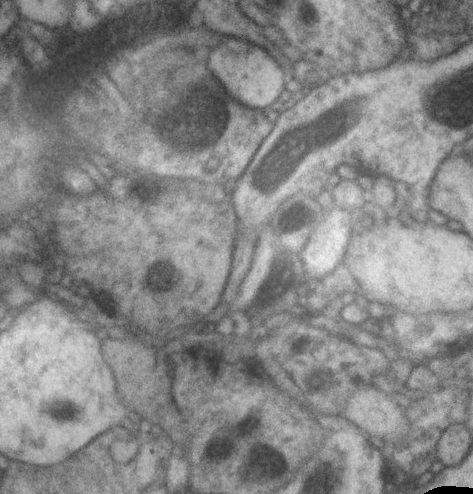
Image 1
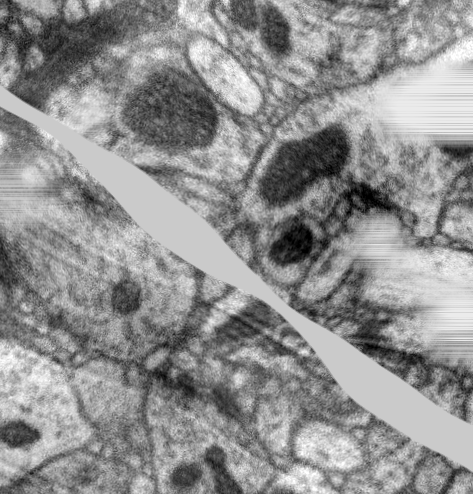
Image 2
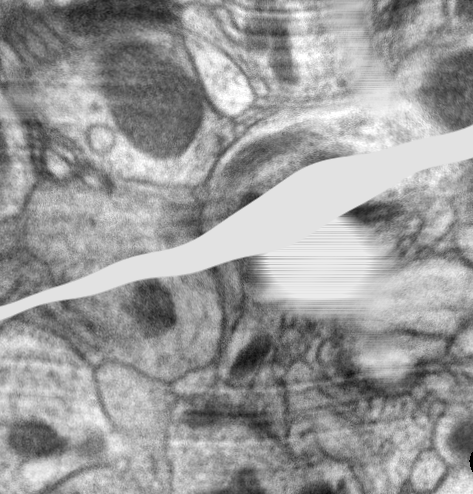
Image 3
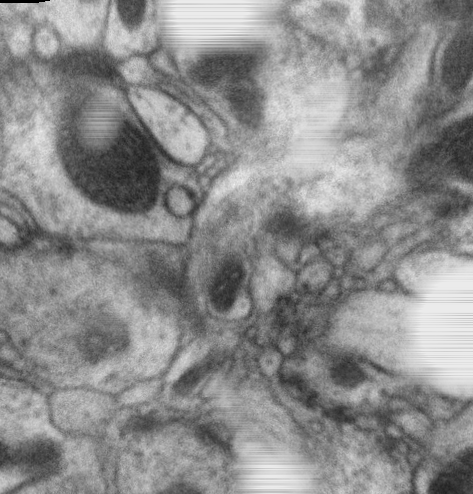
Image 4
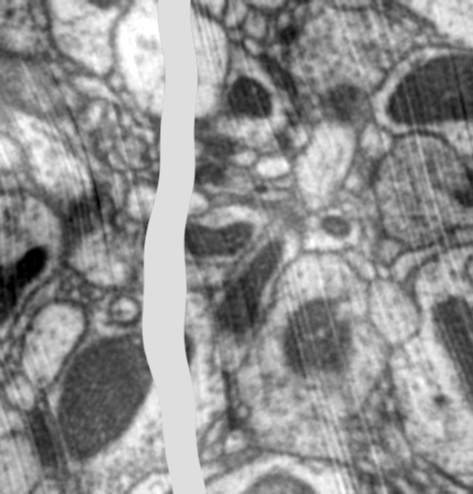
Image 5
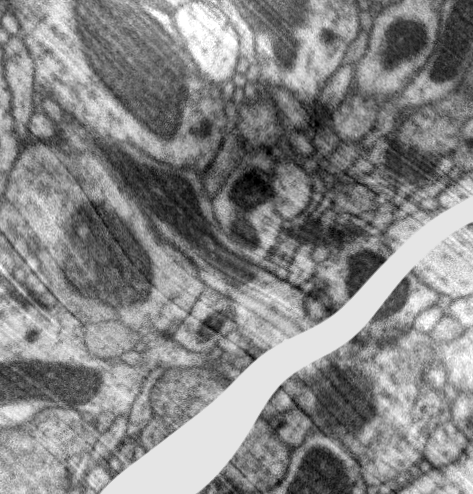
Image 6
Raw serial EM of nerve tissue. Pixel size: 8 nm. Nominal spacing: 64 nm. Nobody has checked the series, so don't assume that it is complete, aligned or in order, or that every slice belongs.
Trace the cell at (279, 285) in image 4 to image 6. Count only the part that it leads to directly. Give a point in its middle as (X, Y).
(292, 185)

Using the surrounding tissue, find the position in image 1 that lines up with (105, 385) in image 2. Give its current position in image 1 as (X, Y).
(136, 362)

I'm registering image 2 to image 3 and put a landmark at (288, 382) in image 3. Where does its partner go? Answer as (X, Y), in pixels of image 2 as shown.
(267, 372)

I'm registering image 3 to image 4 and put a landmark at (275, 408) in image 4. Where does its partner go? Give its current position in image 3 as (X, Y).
(318, 398)

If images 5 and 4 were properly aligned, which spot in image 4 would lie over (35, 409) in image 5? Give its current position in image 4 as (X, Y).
(116, 72)

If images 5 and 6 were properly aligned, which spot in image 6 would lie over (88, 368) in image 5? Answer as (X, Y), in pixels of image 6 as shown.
(173, 68)

